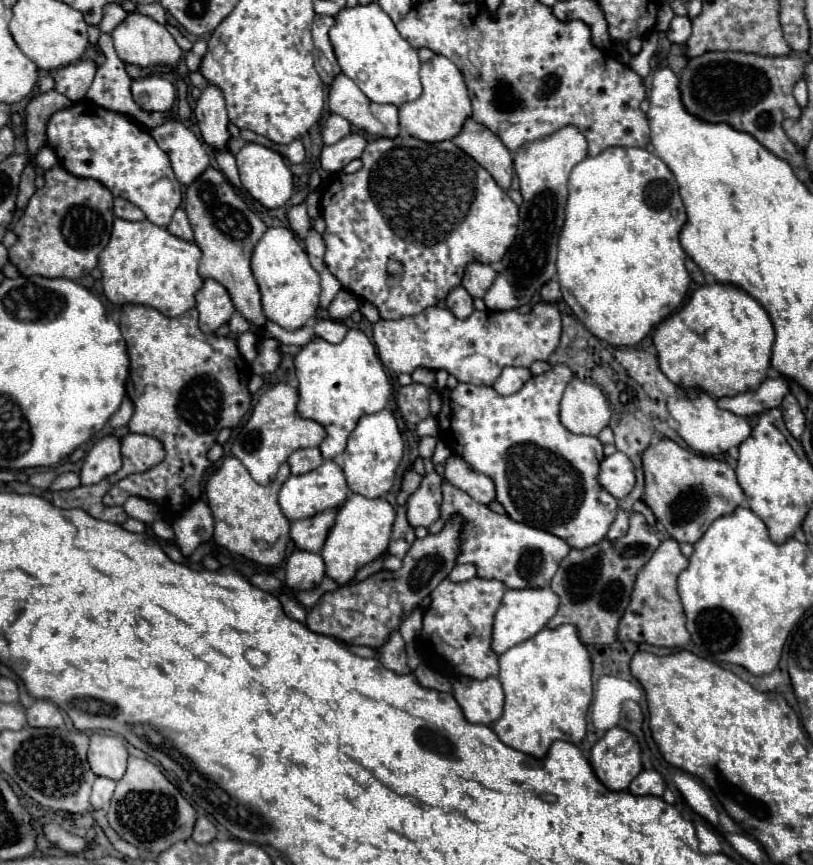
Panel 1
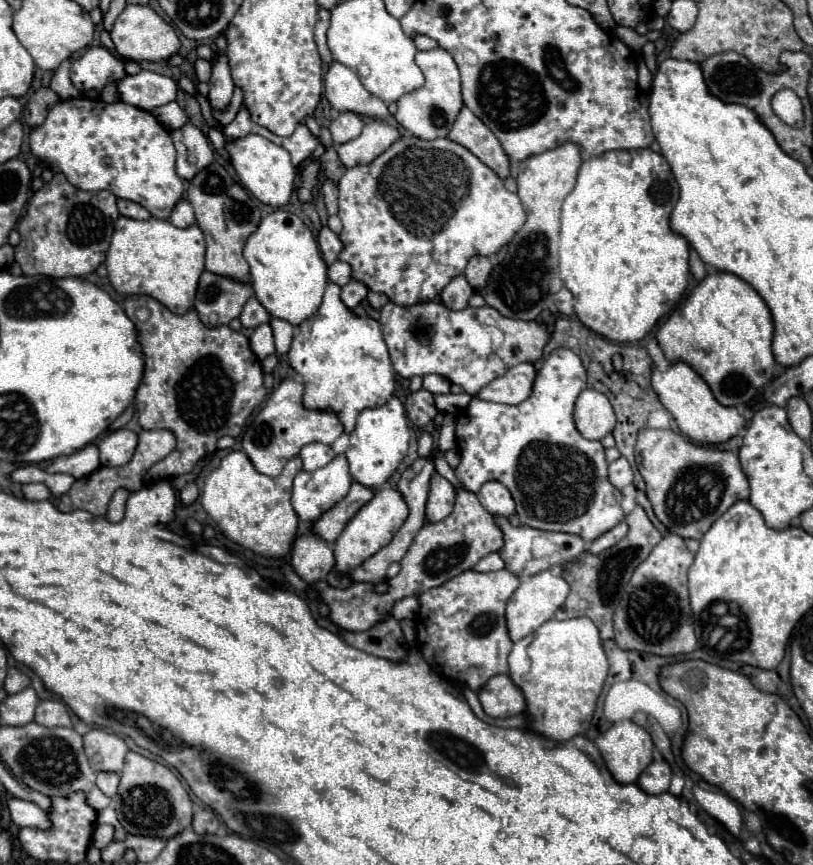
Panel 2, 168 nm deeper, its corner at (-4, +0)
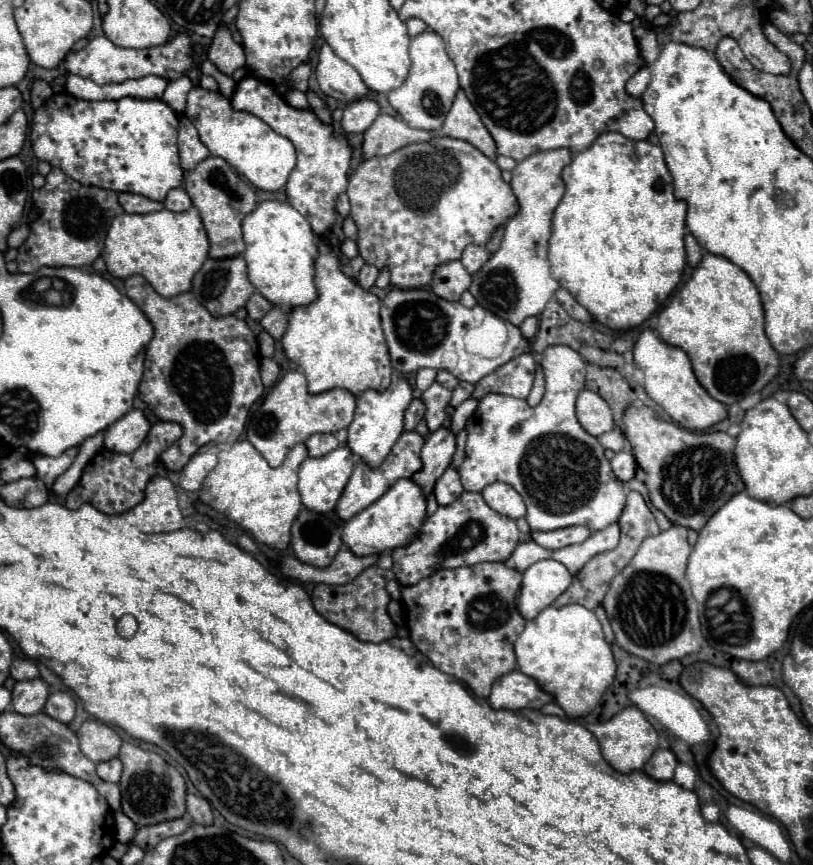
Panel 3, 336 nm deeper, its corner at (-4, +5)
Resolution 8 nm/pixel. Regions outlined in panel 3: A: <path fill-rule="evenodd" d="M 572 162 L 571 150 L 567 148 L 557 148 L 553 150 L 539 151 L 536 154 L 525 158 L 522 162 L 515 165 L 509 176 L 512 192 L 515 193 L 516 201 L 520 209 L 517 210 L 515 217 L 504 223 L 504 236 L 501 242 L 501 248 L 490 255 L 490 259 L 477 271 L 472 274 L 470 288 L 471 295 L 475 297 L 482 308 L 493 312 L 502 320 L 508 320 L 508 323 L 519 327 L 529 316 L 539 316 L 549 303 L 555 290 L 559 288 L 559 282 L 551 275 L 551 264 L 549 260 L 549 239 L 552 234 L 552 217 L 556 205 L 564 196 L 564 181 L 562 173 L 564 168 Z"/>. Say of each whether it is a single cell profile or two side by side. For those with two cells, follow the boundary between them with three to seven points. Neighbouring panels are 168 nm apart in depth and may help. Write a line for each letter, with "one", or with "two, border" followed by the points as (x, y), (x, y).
A: one

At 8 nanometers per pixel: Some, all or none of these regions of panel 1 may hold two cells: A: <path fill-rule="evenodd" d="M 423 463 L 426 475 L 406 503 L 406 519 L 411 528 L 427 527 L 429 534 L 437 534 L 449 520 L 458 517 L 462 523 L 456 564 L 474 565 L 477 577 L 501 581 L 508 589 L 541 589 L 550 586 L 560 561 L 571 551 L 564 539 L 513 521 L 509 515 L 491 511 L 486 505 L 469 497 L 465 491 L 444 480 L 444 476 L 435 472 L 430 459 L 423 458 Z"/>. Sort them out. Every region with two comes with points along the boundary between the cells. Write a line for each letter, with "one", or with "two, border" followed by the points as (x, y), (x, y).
A: two, border (443, 479), (440, 487), (441, 501), (439, 514), (428, 528)

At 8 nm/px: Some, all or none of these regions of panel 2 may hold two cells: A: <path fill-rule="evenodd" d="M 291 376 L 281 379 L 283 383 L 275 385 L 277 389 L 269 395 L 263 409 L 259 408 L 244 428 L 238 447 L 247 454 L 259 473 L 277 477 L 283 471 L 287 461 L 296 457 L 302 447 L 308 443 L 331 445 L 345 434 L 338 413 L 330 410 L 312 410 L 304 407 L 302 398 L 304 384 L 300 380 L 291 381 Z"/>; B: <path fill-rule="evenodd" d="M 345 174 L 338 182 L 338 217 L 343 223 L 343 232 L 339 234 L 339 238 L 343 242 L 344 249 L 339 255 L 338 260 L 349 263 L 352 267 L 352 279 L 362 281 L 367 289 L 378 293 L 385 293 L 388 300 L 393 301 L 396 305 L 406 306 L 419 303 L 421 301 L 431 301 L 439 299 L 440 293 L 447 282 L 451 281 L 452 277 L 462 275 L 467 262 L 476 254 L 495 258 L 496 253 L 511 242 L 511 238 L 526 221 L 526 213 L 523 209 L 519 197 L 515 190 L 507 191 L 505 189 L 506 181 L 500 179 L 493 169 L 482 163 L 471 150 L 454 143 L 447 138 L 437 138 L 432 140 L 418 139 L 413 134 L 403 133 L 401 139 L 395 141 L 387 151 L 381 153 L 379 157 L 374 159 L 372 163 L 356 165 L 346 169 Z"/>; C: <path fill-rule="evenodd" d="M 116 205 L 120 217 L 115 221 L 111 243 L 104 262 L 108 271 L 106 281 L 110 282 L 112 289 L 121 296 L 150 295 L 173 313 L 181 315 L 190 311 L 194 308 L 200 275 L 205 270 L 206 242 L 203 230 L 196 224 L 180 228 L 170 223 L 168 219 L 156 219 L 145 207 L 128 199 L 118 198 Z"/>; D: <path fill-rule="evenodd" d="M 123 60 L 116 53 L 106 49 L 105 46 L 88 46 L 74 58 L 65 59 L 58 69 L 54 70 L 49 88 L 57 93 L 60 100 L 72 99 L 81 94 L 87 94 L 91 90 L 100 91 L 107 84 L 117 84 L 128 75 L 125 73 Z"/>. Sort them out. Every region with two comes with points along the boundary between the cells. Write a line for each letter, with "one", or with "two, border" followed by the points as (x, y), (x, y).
A: one
B: one
C: two, border (120, 216), (136, 219), (145, 219), (152, 216)
D: two, border (71, 59), (69, 78), (82, 93)

